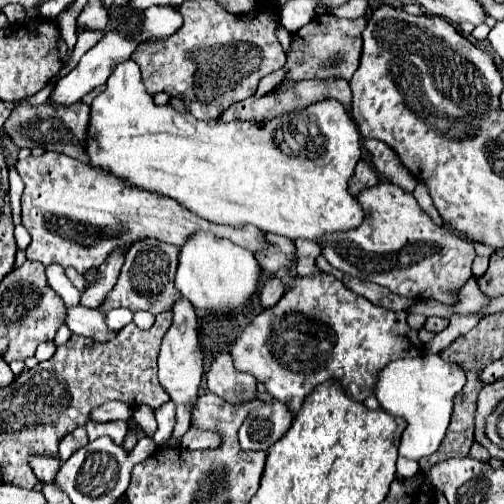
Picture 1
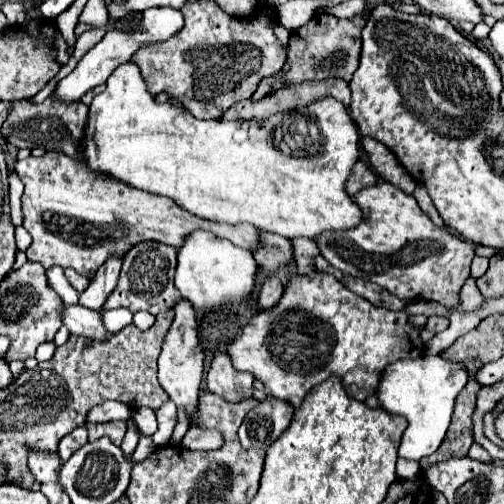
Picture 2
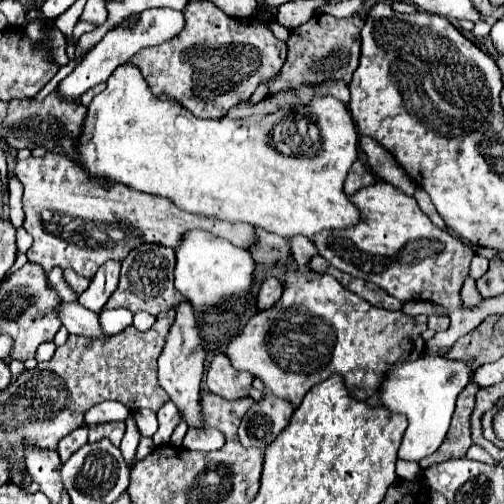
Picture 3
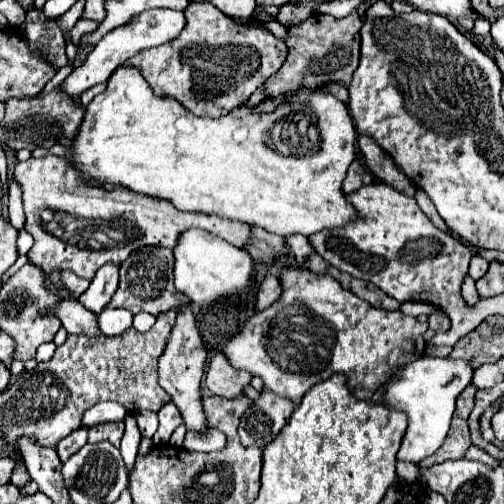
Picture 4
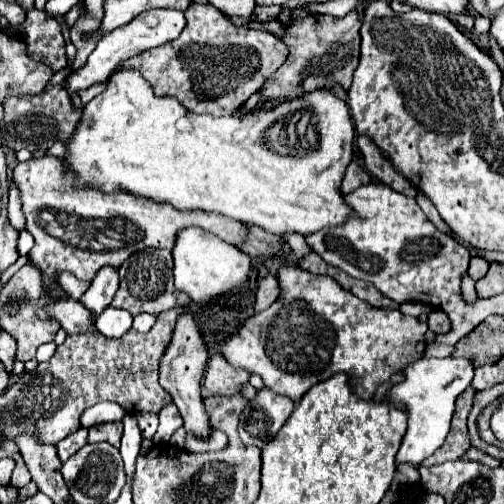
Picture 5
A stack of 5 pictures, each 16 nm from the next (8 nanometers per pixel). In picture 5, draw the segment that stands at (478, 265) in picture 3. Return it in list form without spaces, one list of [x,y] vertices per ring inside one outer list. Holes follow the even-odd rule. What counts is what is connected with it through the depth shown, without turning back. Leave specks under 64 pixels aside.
[[[472,258],[472,262],[470,262],[470,268],[468,268],[468,276],[472,278],[472,280],[480,280],[484,274],[488,272],[488,262],[484,260],[484,258]]]

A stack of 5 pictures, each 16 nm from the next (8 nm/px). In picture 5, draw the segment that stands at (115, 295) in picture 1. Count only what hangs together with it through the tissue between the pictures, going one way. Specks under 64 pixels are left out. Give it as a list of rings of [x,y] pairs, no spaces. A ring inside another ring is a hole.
[[[144,248],[144,252],[136,252],[136,256],[130,256],[120,266],[120,288],[114,294],[110,308],[124,308],[132,316],[136,316],[140,312],[148,312],[152,316],[158,316],[164,310],[170,310],[174,306],[186,306],[186,304],[190,304],[188,296],[174,288],[172,250]]]

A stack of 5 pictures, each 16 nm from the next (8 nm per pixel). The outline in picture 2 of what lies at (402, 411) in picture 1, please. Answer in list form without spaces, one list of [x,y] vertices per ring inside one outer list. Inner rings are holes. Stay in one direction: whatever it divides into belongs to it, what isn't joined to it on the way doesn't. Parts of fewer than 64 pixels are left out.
[[[432,354],[396,360],[384,368],[384,372],[380,374],[380,382],[376,386],[376,396],[386,412],[404,416],[408,420],[408,428],[402,436],[398,456],[408,460],[420,460],[438,450],[450,424],[454,398],[464,388],[466,380],[468,378],[462,364],[448,362]]]

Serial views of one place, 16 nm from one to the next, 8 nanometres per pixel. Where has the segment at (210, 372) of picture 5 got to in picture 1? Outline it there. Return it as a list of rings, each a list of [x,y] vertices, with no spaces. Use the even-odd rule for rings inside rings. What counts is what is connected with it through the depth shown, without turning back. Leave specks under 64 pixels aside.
[[[228,352],[220,354],[212,368],[206,374],[208,390],[216,396],[228,400],[228,404],[244,404],[256,400],[256,380],[250,374],[238,372],[232,364],[232,356]]]

